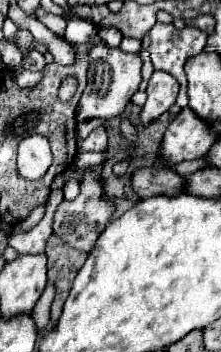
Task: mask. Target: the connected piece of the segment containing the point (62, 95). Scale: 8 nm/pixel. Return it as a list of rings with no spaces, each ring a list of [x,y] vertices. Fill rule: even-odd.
[[[67,77],[62,81],[62,84],[59,88],[59,98],[62,101],[69,100],[76,92],[77,82],[73,77]]]

